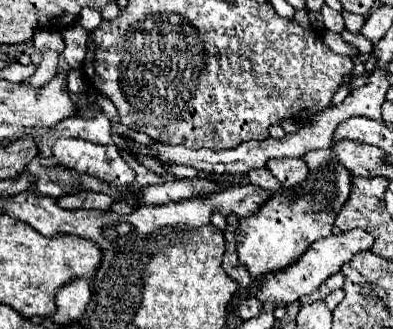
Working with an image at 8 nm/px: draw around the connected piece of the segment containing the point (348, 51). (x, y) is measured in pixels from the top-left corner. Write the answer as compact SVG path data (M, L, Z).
M325 30L325 32L323 32L323 40L325 40L323 44L325 44L327 48L331 48L333 52L337 52L337 54L345 54L345 56L355 56L355 54L359 54L357 48L349 46L347 42L343 42L341 34L335 34L335 32Z

